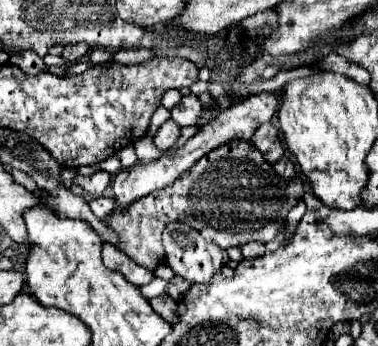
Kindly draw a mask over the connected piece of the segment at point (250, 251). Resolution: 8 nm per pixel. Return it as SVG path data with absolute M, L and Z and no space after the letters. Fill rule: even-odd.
M247 242L245 246L241 246L241 252L245 258L257 258L257 256L265 254L265 244L263 242Z

